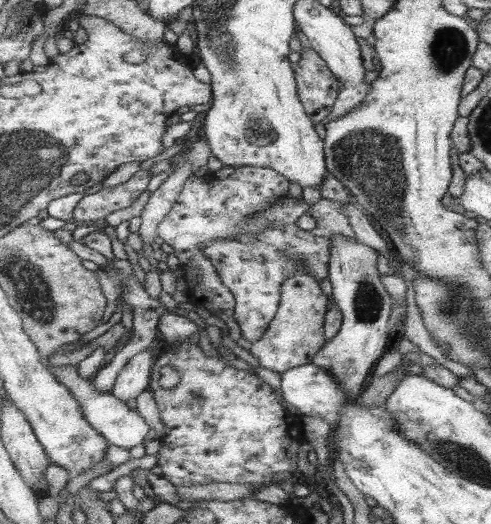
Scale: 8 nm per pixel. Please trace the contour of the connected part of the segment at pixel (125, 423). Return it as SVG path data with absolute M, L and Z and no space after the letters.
M64 365L62 367L51 368L60 382L63 382L79 399L83 407L83 415L96 427L108 440L109 444L121 448L134 448L142 444L150 432L150 422L148 422L137 410L132 410L128 403L122 402L111 392L102 392L97 389L92 378L82 378L78 374L77 365Z

